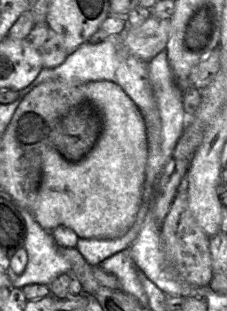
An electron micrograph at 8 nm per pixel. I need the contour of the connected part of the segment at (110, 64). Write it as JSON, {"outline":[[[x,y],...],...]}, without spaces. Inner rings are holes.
{"outline":[[[123,34],[110,37],[103,42],[93,44],[89,41],[83,43],[78,48],[76,48],[73,52],[68,53],[67,58],[65,61],[55,68],[42,68],[38,76],[32,82],[33,87],[29,89],[29,92],[37,85],[42,82],[49,81],[49,80],[58,80],[64,82],[68,85],[80,85],[82,83],[86,83],[89,81],[101,81],[101,80],[108,80],[115,82],[118,84],[126,94],[132,99],[132,101],[137,105],[139,110],[141,111],[147,129],[147,140],[148,140],[148,161],[146,165],[146,174],[145,180],[143,183],[143,199],[149,202],[149,196],[153,193],[153,179],[155,180],[158,172],[158,162],[161,156],[161,144],[162,144],[162,126],[160,121],[160,115],[157,108],[156,98],[154,96],[154,90],[152,83],[149,78],[149,70],[148,70],[148,63],[144,62],[135,56],[131,55],[128,50],[124,47],[123,44]]]}

